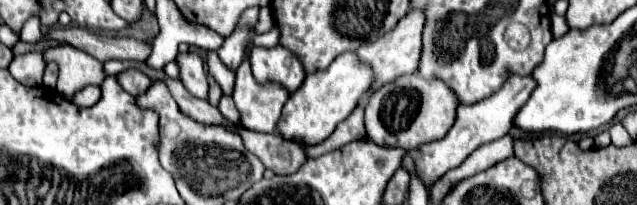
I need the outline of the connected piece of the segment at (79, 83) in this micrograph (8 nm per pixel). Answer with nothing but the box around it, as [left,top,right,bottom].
[43,46,106,99]

